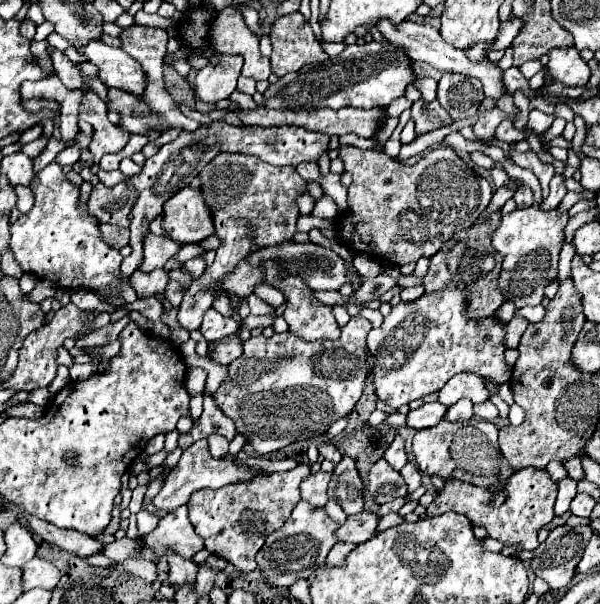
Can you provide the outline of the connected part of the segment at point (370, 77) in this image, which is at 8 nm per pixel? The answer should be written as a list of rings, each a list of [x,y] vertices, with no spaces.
[[[367,42],[363,46],[347,46],[339,56],[325,60],[319,66],[307,66],[299,72],[287,74],[269,86],[265,92],[265,106],[277,110],[317,110],[331,108],[339,110],[343,106],[353,108],[387,108],[393,100],[405,96],[407,86],[415,80],[413,60],[407,52],[395,44]]]

